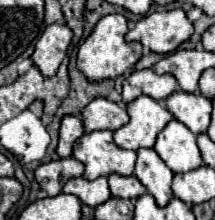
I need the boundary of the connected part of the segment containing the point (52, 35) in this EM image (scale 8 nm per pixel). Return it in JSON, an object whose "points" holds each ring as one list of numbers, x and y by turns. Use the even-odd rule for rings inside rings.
{"points":[[60,23,48,25,40,35,40,39,36,41,36,49,32,53,34,67,44,77,56,75,62,59,66,57,70,41,72,41,72,31,66,25]]}

